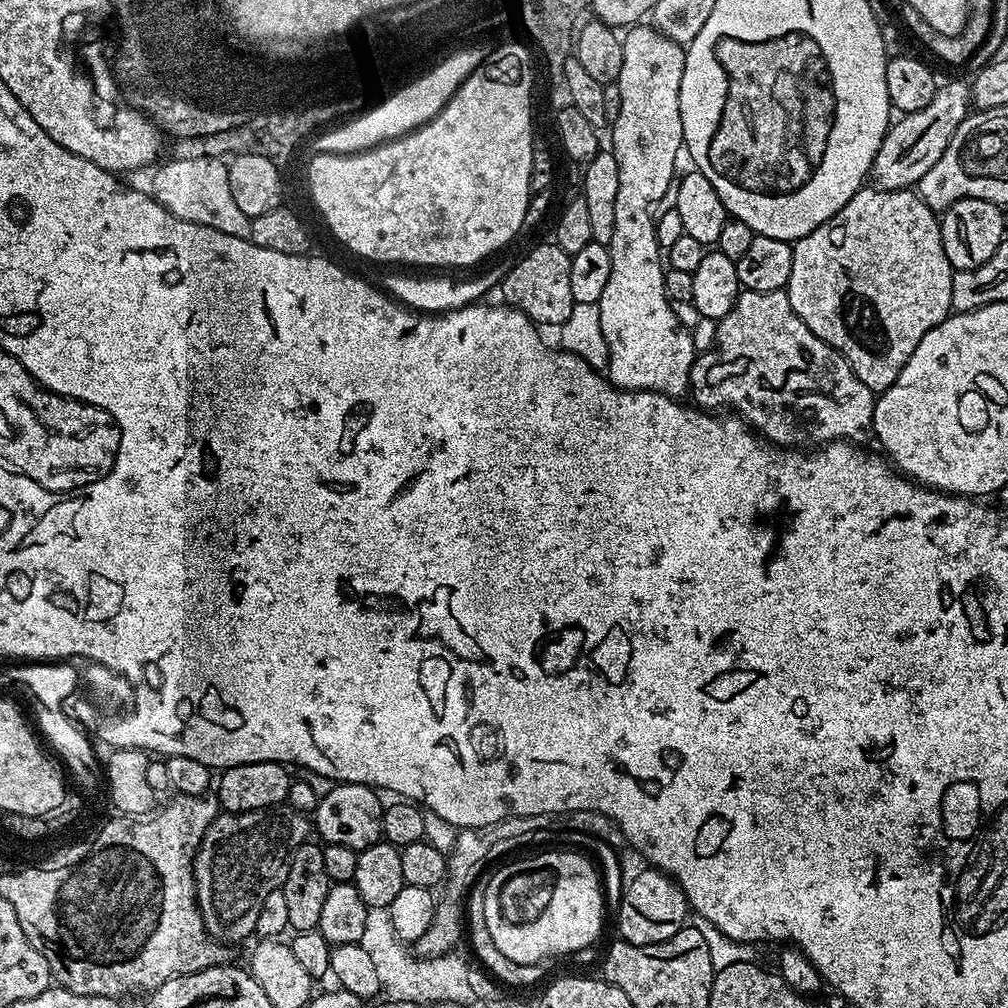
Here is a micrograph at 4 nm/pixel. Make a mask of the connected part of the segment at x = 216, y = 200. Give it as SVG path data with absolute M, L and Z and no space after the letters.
M202 157L178 161L168 158L157 168L149 166L131 173L130 183L142 194L155 198L163 208L170 210L170 214L186 222L210 226L214 230L222 230L224 234L245 238L250 234L252 221L246 214L242 214L238 202L234 202L228 164L223 159Z

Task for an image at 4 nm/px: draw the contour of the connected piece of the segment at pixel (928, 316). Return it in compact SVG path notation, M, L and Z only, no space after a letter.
M861 186L842 210L792 244L786 291L794 314L798 314L822 342L841 352L856 377L873 393L879 394L902 374L902 366L910 362L910 354L918 350L918 342L952 312L950 282L953 271L946 250L942 248L937 213L926 206L920 195L906 188L882 190Z

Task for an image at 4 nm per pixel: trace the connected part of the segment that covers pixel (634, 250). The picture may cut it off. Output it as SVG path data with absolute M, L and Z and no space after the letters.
M632 26L623 33L622 43L622 70L620 76L616 79L615 84L620 91L622 106L618 110L618 118L611 121L612 144L610 151L618 162L618 198L614 202L614 235L610 237L607 250L610 254L610 279L607 280L606 286L602 289L602 298L600 299L600 321L602 322L602 334L608 343L608 367L606 369L607 379L616 388L625 388L627 392L660 392L663 396L673 398L683 397L683 392L689 391L690 385L688 375L692 369L692 363L695 362L698 355L692 341L691 331L685 327L682 322L675 317L672 309L672 301L668 299L664 289L664 274L666 271L665 261L662 259L662 249L658 238L656 237L656 204L662 198L667 188L674 184L674 177L677 175L674 170L674 158L678 155L678 150L684 147L684 135L682 134L682 114L680 113L680 91L682 90L682 74L684 73L684 54L685 45L674 42L664 33L659 32L654 26L640 28L644 26Z

